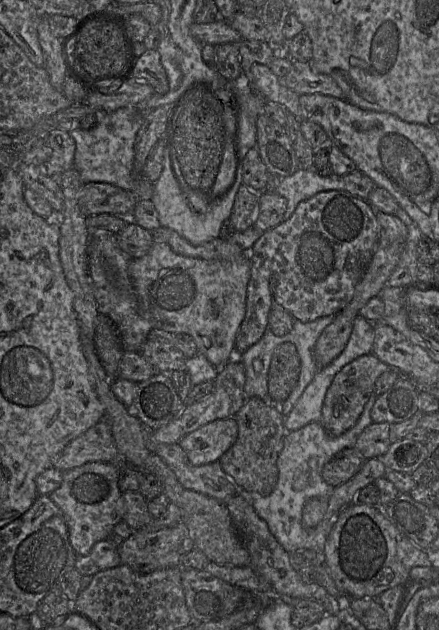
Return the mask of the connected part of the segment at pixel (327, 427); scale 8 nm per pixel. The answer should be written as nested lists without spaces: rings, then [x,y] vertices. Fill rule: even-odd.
[[[374,354],[358,357],[339,371],[328,388],[322,407],[320,424],[330,437],[337,437],[351,429],[359,420],[366,403],[374,391],[378,377],[384,372],[396,372],[406,376],[397,368],[381,362]]]

